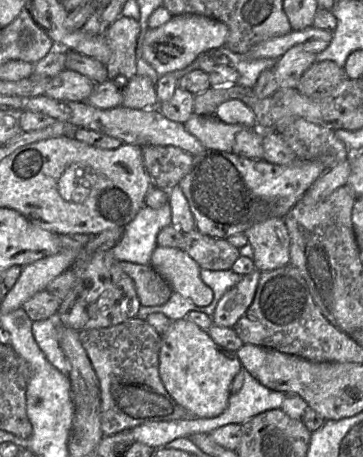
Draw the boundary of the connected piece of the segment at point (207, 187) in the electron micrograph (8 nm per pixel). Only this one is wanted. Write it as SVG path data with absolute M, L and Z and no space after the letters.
M207 149L193 157L190 172L183 177L179 186L187 199L194 217L195 229L204 235L227 239L244 233L253 225L273 217L284 218L298 203L309 187L327 171L326 166L316 160L296 159L287 165L277 165L263 159L249 159L232 152Z

